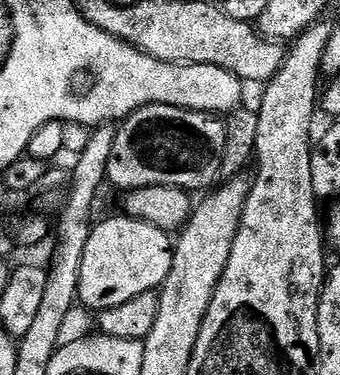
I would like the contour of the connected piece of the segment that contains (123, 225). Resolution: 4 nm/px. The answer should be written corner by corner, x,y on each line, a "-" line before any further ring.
119,215
91,226
91,233
78,257
80,297
89,310
114,308
155,290
167,279
173,242
165,230
135,217

